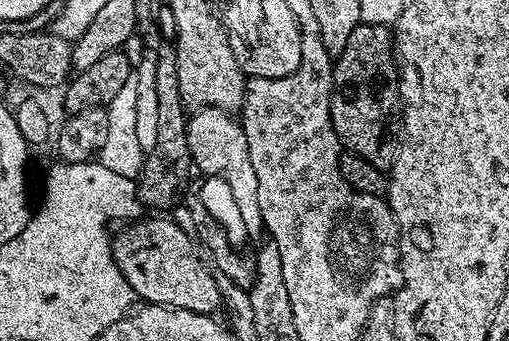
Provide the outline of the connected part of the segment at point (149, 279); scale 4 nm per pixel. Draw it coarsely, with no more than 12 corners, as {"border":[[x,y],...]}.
{"border":[[139,218],[112,240],[148,304],[217,313],[216,275],[191,233]]}

